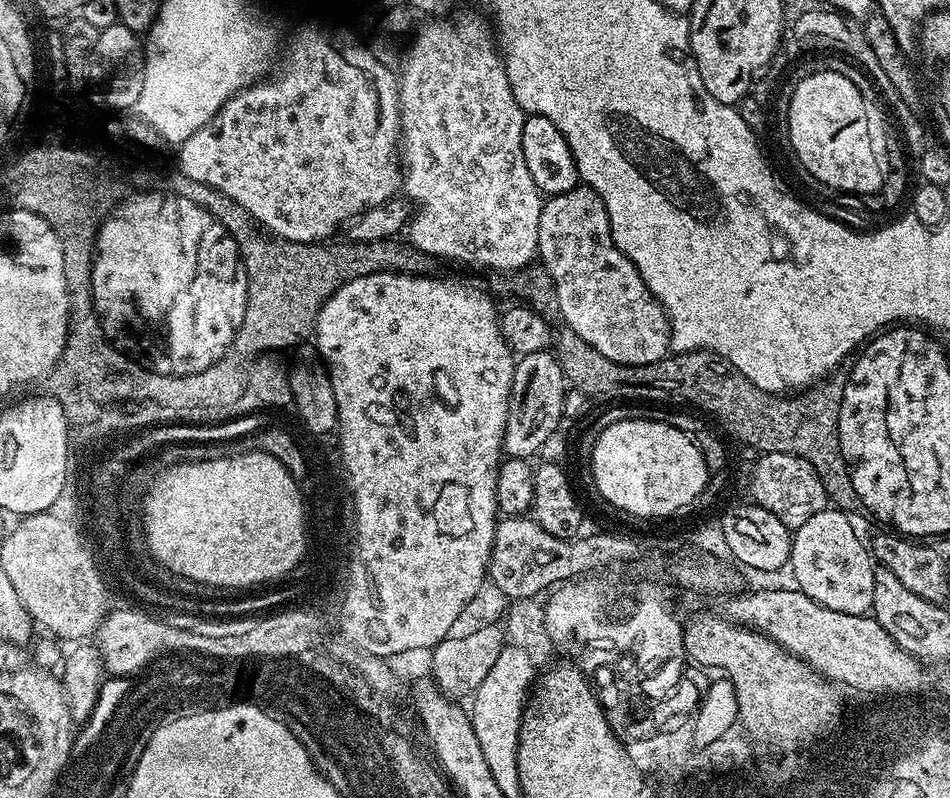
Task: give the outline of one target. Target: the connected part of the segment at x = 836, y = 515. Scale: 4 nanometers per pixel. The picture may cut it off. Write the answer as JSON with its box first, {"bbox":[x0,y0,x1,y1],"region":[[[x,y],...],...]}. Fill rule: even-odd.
{"bbox":[791,506,874,614],"region":[[[835,506],[823,508],[814,518],[806,518],[806,522],[792,532],[791,563],[808,575],[801,578],[798,588],[814,598],[814,602],[842,614],[864,614],[872,606],[874,560],[848,520],[851,520],[849,513]]]}

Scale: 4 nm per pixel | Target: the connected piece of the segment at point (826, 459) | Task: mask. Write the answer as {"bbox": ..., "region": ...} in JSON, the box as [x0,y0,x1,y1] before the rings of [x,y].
{"bbox":[554,326,852,488],"region":[[[567,326],[561,327],[561,332],[559,329],[558,339],[554,344],[554,355],[556,360],[562,366],[564,371],[564,379],[567,381],[571,387],[577,388],[577,390],[583,394],[586,398],[591,398],[592,396],[596,400],[606,400],[604,402],[667,402],[672,406],[691,406],[693,409],[699,410],[701,408],[704,412],[709,412],[730,435],[736,440],[741,440],[744,444],[749,444],[752,448],[757,448],[755,451],[757,453],[763,454],[766,452],[781,452],[782,454],[794,454],[795,456],[801,456],[806,462],[810,462],[810,466],[814,466],[814,470],[818,474],[818,478],[822,478],[822,486],[824,488],[852,488],[848,478],[846,478],[846,472],[844,472],[844,460],[842,460],[842,448],[846,450],[846,446],[840,444],[840,436],[838,435],[838,424],[837,416],[839,415],[839,408],[841,406],[840,402],[840,392],[842,391],[842,382],[844,379],[840,377],[839,374],[833,375],[831,377],[831,382],[824,382],[816,386],[809,386],[799,394],[777,394],[775,392],[763,392],[758,386],[754,386],[754,382],[747,380],[742,373],[736,368],[733,368],[728,361],[724,360],[717,352],[678,352],[675,354],[669,354],[664,357],[663,360],[657,362],[657,364],[623,364],[622,362],[614,362],[610,358],[606,358],[606,354],[598,354],[598,350],[594,350],[594,346],[587,344],[582,338],[578,338],[578,334],[574,334],[574,330]]]}

